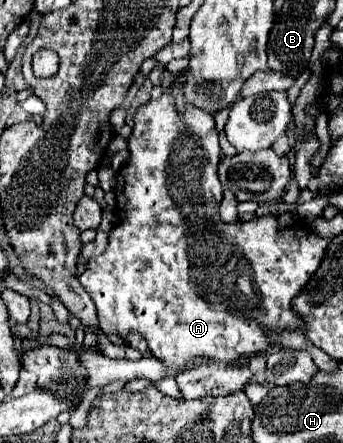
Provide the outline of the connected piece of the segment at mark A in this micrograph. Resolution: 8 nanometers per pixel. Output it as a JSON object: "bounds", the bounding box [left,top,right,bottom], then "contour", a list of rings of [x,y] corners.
{"bounds":[79,69,327,365],"contour":[[[187,69],[175,73],[175,79],[171,81],[171,85],[163,91],[163,95],[159,99],[151,99],[137,109],[135,119],[133,119],[135,121],[133,133],[127,139],[129,163],[117,173],[117,185],[115,185],[115,199],[117,199],[115,209],[117,209],[119,221],[117,221],[115,229],[111,229],[111,233],[109,233],[107,249],[101,255],[87,261],[85,271],[79,277],[79,283],[83,285],[83,289],[89,293],[89,297],[97,305],[99,325],[101,325],[103,333],[119,335],[119,337],[139,333],[147,341],[151,355],[167,361],[169,365],[191,363],[197,357],[211,357],[211,359],[217,359],[223,363],[235,363],[241,357],[263,355],[269,349],[269,341],[265,337],[265,331],[269,331],[269,329],[279,329],[279,331],[281,329],[299,329],[299,317],[295,317],[295,313],[291,313],[291,297],[295,297],[295,293],[299,293],[303,283],[307,283],[307,277],[311,277],[311,273],[315,273],[315,269],[319,267],[319,261],[323,259],[323,249],[327,247],[327,239],[321,239],[319,235],[307,231],[303,225],[299,225],[299,227],[291,225],[285,231],[279,231],[277,217],[273,217],[273,215],[255,217],[251,221],[231,223],[231,225],[219,221],[217,211],[219,211],[223,187],[219,185],[219,179],[217,179],[217,163],[221,161],[221,147],[217,141],[213,113],[199,109],[191,103],[185,103],[185,111],[179,113],[175,97],[171,95],[173,89],[181,89],[181,91],[185,89],[187,77],[189,77]]]}

